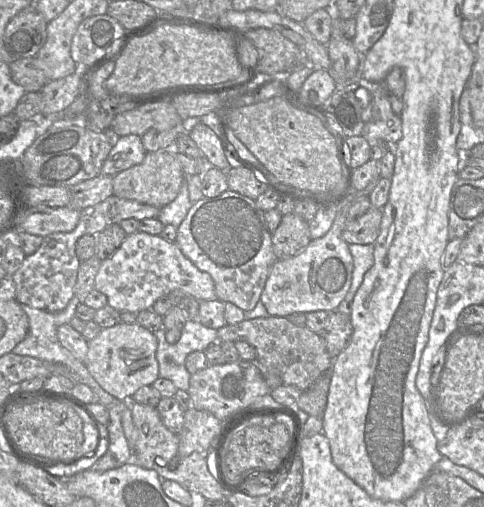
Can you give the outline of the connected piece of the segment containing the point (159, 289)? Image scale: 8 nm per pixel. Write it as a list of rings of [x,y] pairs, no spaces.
[[[137,231],[126,236],[114,254],[101,260],[100,268],[95,277],[94,289],[107,297],[108,305],[119,312],[139,313],[151,309],[161,296],[168,295],[173,290],[181,290],[199,301],[216,300],[216,293],[212,277],[198,269],[180,250],[176,242],[169,242],[160,235],[151,235]]]

